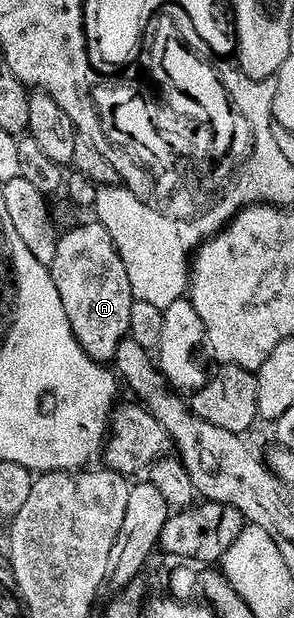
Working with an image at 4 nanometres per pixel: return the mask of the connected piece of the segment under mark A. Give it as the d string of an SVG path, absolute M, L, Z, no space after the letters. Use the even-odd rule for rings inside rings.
M91 221L67 234L64 232L58 238L55 259L49 266L49 270L77 342L93 361L98 361L102 365L112 362L119 343L128 336L131 307L134 306L136 297L131 291L127 269L114 245L114 240L111 239L110 232L98 221Z

